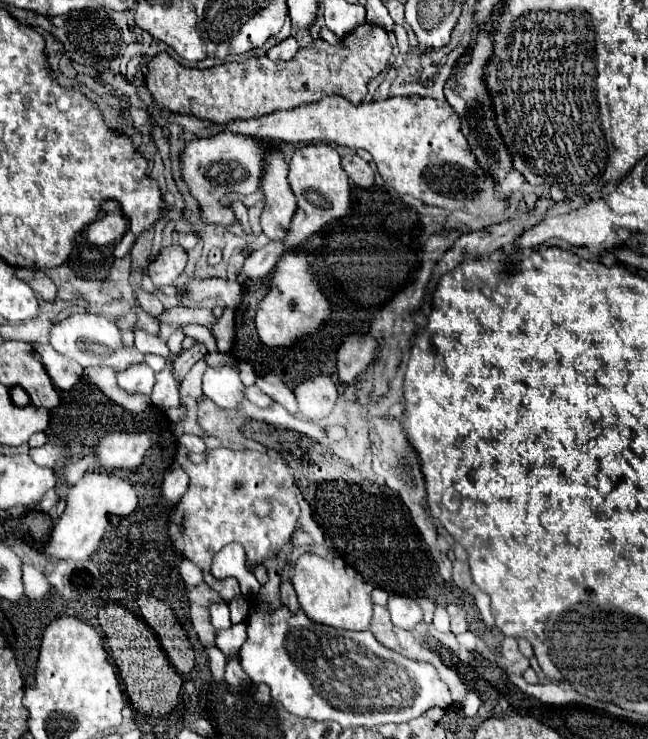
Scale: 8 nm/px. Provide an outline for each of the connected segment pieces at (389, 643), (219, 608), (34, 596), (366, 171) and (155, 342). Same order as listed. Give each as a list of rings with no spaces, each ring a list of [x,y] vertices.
[[[374,605],[374,617],[372,617],[372,623],[370,623],[370,631],[376,637],[376,641],[382,643],[384,647],[388,647],[388,649],[392,649],[392,651],[396,651],[396,653],[400,653],[400,655],[404,655],[408,659],[432,663],[438,669],[438,673],[442,675],[442,679],[444,681],[448,679],[448,669],[440,661],[440,657],[434,651],[424,649],[420,645],[420,641],[410,631],[394,627],[386,607]]]
[[[218,603],[218,605],[210,607],[210,621],[216,629],[230,629],[232,627],[226,603]]]
[[[24,565],[22,583],[24,583],[24,597],[30,601],[40,601],[50,589],[50,583],[42,575],[42,571],[38,571],[32,565]]]
[[[358,155],[342,157],[342,169],[350,177],[350,181],[358,187],[370,187],[374,183],[374,171],[368,161],[360,159]]]
[[[138,329],[138,331],[134,331],[134,333],[136,333],[134,347],[136,347],[140,353],[154,353],[154,355],[162,355],[164,359],[170,359],[170,351],[168,351],[168,347],[162,343],[160,337],[148,335],[148,333],[144,333],[142,329]]]

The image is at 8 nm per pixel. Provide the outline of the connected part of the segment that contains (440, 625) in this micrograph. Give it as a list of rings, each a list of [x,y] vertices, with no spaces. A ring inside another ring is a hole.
[[[436,607],[432,625],[434,625],[438,631],[450,631],[450,617],[448,617],[448,613],[446,613],[444,607]]]

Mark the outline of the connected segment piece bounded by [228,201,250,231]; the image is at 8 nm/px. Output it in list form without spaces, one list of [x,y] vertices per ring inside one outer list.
[[[234,201],[234,203],[230,203],[228,207],[234,211],[236,219],[238,219],[238,221],[244,225],[244,229],[246,229],[246,231],[250,231],[250,227],[248,227],[248,213],[246,213],[246,207],[244,207],[244,203],[240,203],[240,201]]]

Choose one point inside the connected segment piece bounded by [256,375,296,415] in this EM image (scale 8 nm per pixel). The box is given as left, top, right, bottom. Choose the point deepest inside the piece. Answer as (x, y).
(272, 385)

